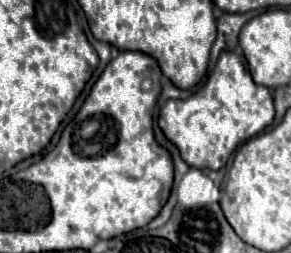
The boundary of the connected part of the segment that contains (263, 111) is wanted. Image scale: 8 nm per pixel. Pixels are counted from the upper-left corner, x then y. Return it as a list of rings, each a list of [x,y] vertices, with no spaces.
[[[223,50],[205,86],[187,100],[167,100],[159,114],[159,128],[179,148],[181,158],[193,168],[219,170],[233,150],[263,132],[275,118],[273,94],[255,84],[241,54]]]

